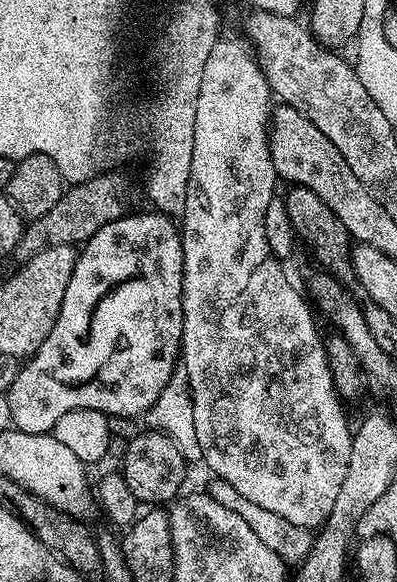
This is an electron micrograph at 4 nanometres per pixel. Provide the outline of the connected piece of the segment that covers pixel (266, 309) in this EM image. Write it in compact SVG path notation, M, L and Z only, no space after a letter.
M221 37L215 42L213 45L213 53L209 57L209 61L205 61L205 69L201 73L201 85L197 89L197 113L193 121L193 157L191 158L191 167L187 171L187 196L185 197L185 209L181 216L181 238L183 241L183 342L181 344L181 370L187 375L188 385L191 387L194 428L197 433L197 442L201 445L201 453L203 454L202 462L204 464L207 463L208 469L211 470L217 478L224 479L224 481L236 491L234 494L238 496L238 498L244 499L245 501L253 501L254 504L261 505L262 508L269 509L270 512L277 513L278 516L283 517L287 521L291 521L295 526L318 529L322 527L323 522L329 517L329 513L337 501L337 493L341 493L341 481L345 481L345 469L349 469L349 449L351 448L353 427L352 424L347 424L347 415L343 412L343 407L345 407L344 400L340 399L338 393L335 392L335 382L331 376L329 361L327 360L327 349L324 340L322 338L319 340L319 331L315 328L316 316L313 314L312 304L308 302L305 295L305 300L303 300L302 293L287 280L287 275L283 272L284 264L270 251L269 243L266 241L265 213L269 206L270 199L277 195L277 189L275 189L277 176L273 169L273 161L271 160L269 145L267 144L269 120L273 114L273 96L267 84L267 78L265 77L262 66L253 58L252 44L248 42L246 38L243 39L227 39L227 37Z

